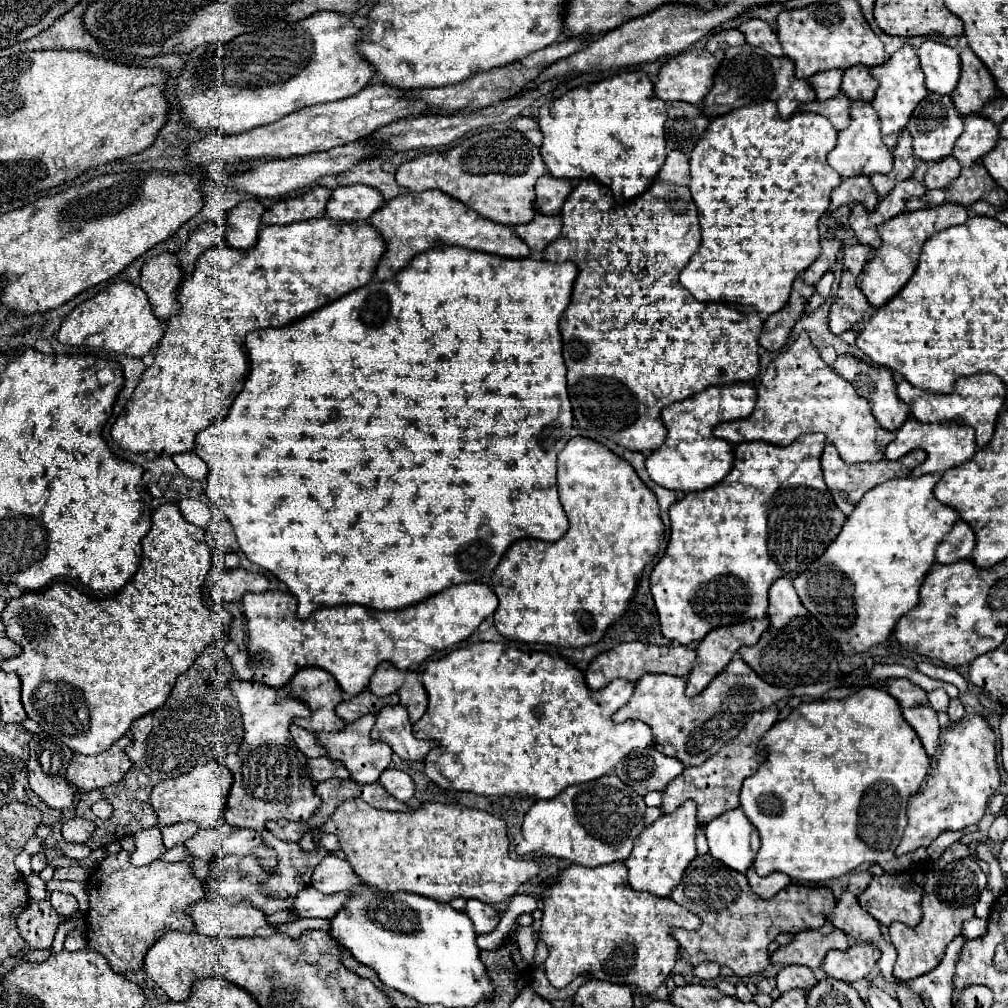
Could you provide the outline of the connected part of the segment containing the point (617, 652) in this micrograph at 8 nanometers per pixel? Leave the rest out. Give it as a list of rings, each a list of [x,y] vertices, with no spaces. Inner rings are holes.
[[[621,642],[613,650],[599,654],[589,664],[589,668],[585,670],[585,682],[591,690],[601,690],[615,678],[637,682],[643,674],[649,674],[649,672],[651,674],[673,674],[673,676],[685,678],[695,664],[695,656],[697,656],[695,650],[681,646],[677,642],[671,642],[669,646],[651,646],[643,642]]]

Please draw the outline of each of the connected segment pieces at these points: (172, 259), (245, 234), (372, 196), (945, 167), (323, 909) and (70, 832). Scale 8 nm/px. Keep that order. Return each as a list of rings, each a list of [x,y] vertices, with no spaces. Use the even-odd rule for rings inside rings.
[[[163,252],[151,258],[141,270],[139,286],[149,296],[153,312],[159,320],[169,320],[171,316],[179,314],[177,304],[177,288],[183,280],[179,260],[175,254]]]
[[[247,200],[235,206],[229,212],[229,230],[227,230],[229,246],[237,250],[249,250],[251,246],[255,246],[263,212],[265,212],[263,204],[255,200]]]
[[[341,186],[335,188],[327,202],[327,218],[337,222],[351,220],[367,220],[375,210],[383,206],[383,198],[379,198],[377,190],[369,186]]]
[[[951,156],[951,158],[945,158],[943,162],[933,162],[929,164],[929,170],[925,174],[925,180],[923,184],[933,190],[933,188],[945,188],[949,186],[953,180],[957,180],[961,174],[961,166],[959,162]]]
[[[307,886],[297,892],[293,912],[299,918],[333,918],[337,910],[343,908],[347,894],[319,894],[313,886]]]
[[[79,816],[63,822],[63,826],[61,826],[63,840],[77,842],[77,844],[85,844],[93,832],[95,832],[95,824],[91,820],[79,818]]]

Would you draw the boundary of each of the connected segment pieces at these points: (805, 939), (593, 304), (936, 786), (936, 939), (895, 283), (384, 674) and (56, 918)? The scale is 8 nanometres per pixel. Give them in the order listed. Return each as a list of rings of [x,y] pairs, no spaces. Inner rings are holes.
[[[823,924],[819,930],[805,930],[795,934],[795,940],[779,948],[777,952],[771,954],[773,964],[789,966],[789,964],[801,964],[809,968],[821,966],[825,954],[829,950],[847,950],[849,942],[847,936],[841,930],[835,930],[835,926]]]
[[[581,180],[573,192],[567,196],[567,202],[563,204],[561,210],[563,218],[563,232],[561,236],[551,242],[545,252],[543,260],[547,262],[565,262],[571,260],[577,266],[577,278],[575,278],[575,290],[571,296],[571,304],[567,310],[563,310],[561,320],[559,320],[559,330],[563,338],[563,358],[567,364],[567,388],[569,388],[569,398],[573,404],[573,416],[575,422],[585,434],[593,440],[599,440],[599,436],[635,452],[643,450],[657,450],[667,436],[667,430],[661,422],[661,410],[673,402],[685,400],[691,394],[697,394],[709,386],[727,386],[733,382],[749,382],[759,374],[759,336],[763,328],[763,320],[759,314],[741,314],[733,310],[727,304],[711,304],[711,302],[697,302],[681,284],[679,284],[679,272],[685,268],[689,258],[697,252],[699,242],[701,242],[701,230],[699,230],[699,216],[695,202],[691,198],[691,192],[687,186],[677,186],[677,184],[667,184],[667,182],[653,182],[651,188],[641,194],[639,198],[633,198],[627,204],[615,204],[615,200],[609,202],[609,190],[607,186],[599,186],[599,182],[593,180]]]
[[[965,714],[959,722],[949,722],[945,728],[941,728],[937,750],[931,756],[927,784],[909,800],[909,824],[895,850],[895,856],[913,852],[919,846],[927,848],[945,830],[963,830],[977,824],[983,818],[991,796],[1001,784],[995,756],[995,734],[985,718]]]
[[[971,856],[953,860],[943,868],[939,868],[937,864],[931,864],[927,868],[923,888],[923,920],[915,928],[903,924],[889,926],[889,938],[897,950],[897,962],[893,968],[893,976],[897,980],[907,982],[939,966],[949,942],[961,932],[961,924],[975,916],[975,904],[981,890],[985,888],[985,882],[985,874],[979,870]]]
[[[947,204],[947,206],[935,206],[931,210],[903,212],[883,224],[879,224],[877,232],[881,238],[881,246],[879,246],[875,258],[869,260],[863,268],[863,272],[857,276],[857,286],[861,288],[861,292],[865,294],[869,304],[875,308],[881,308],[887,300],[891,300],[907,284],[907,280],[915,272],[923,244],[935,232],[947,230],[951,226],[959,226],[959,224],[967,222],[967,218],[969,218],[969,210],[965,206]]]
[[[383,662],[377,666],[375,674],[371,676],[369,690],[375,696],[389,696],[397,694],[401,698],[401,704],[409,712],[409,720],[415,724],[427,710],[427,694],[419,682],[419,676],[415,672],[403,672],[397,670],[393,664]]]
[[[43,900],[43,902],[33,902],[27,906],[27,910],[23,910],[23,914],[19,914],[17,918],[17,926],[27,946],[31,950],[39,950],[39,948],[51,948],[57,924],[61,920],[59,914],[51,910],[51,904]]]

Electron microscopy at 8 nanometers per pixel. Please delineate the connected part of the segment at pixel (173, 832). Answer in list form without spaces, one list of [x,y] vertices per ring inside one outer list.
[[[183,822],[183,824],[175,824],[175,826],[165,826],[161,828],[163,834],[163,846],[165,848],[173,848],[177,844],[183,844],[187,838],[191,838],[199,828],[193,822]]]

